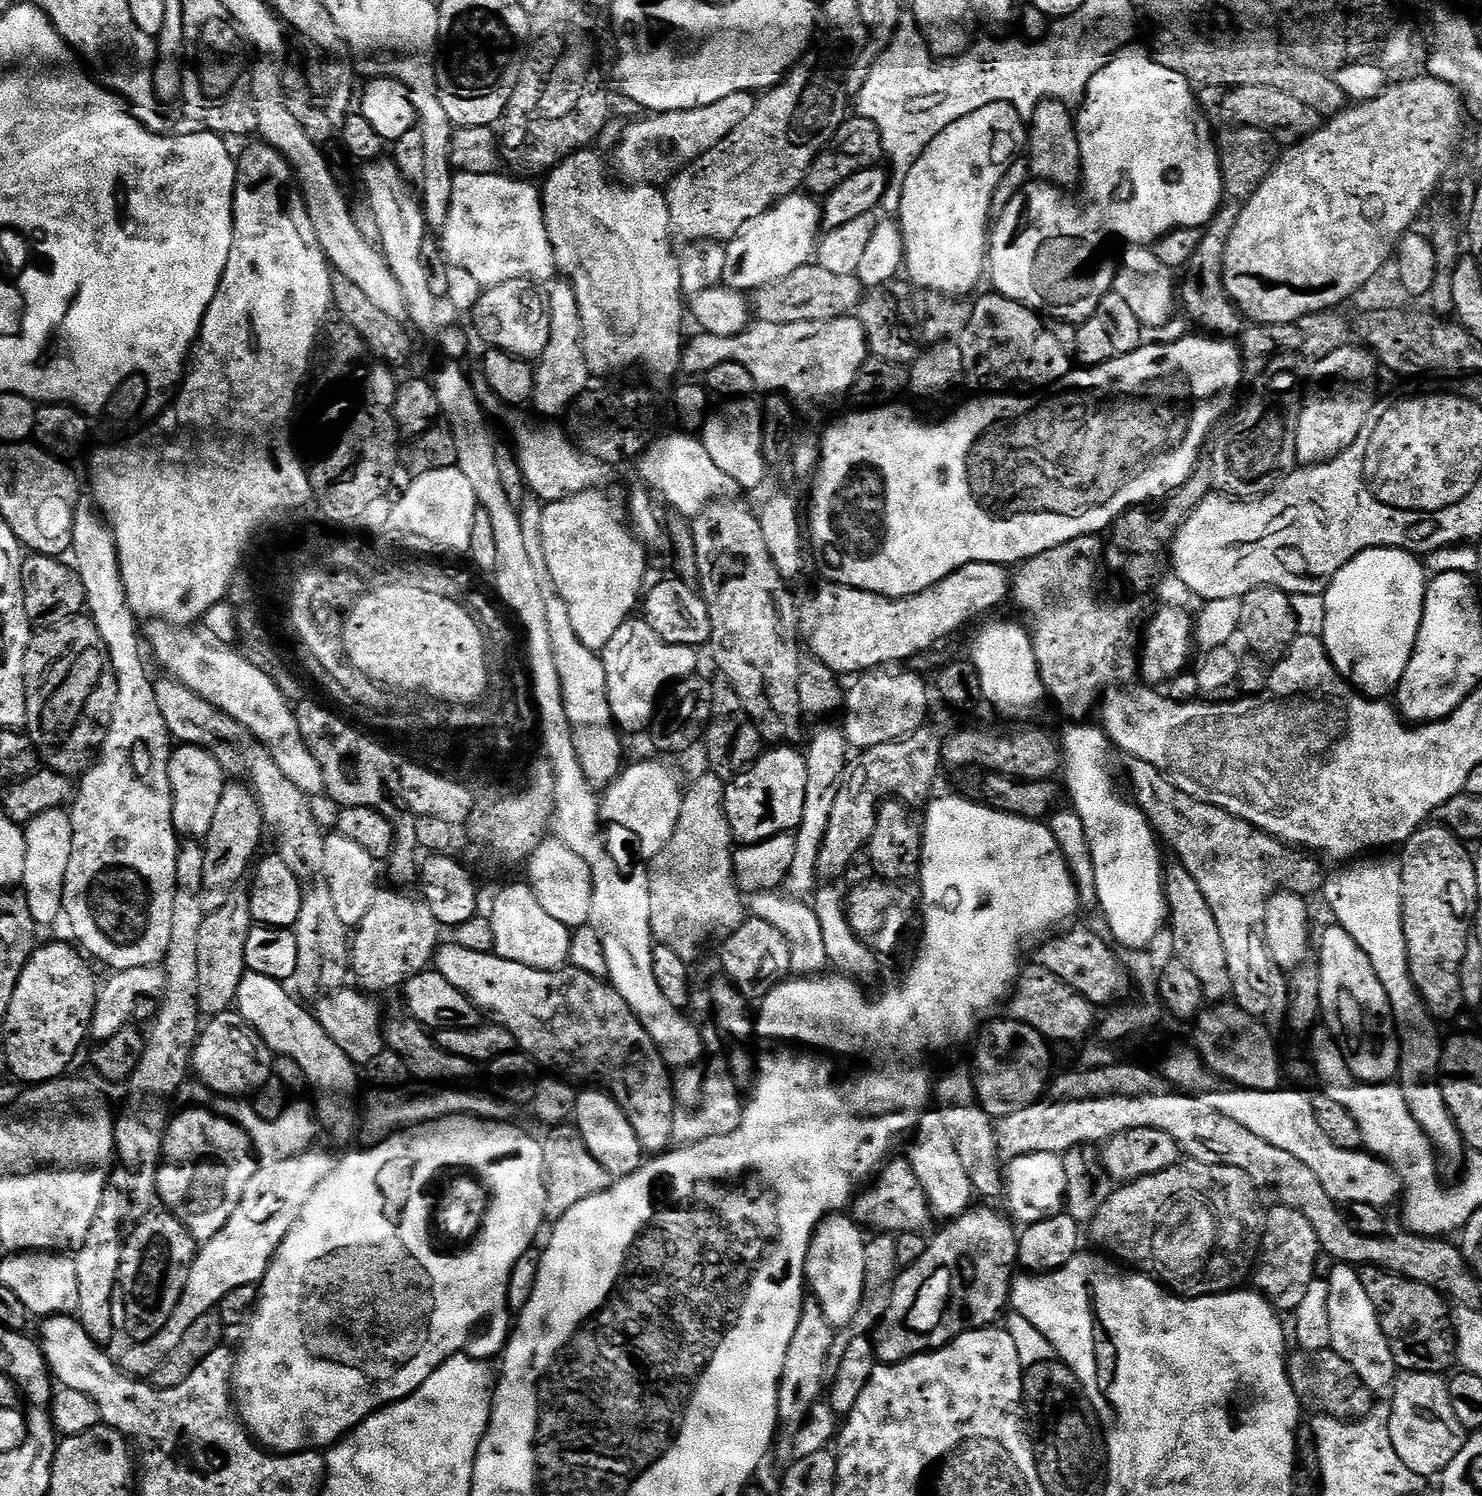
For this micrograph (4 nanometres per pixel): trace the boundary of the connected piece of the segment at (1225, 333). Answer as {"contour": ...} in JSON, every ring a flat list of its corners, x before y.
{"contour":[[1221,203,1220,209,1212,217,1212,223,1203,229,1198,250,1194,250,1192,261,1183,273,1184,285,1178,288,1178,296,1182,301,1183,311,1193,325,1196,324,1201,333,1211,334,1216,338,1236,338,1246,327,1245,317,1230,297,1224,285,1224,255,1230,234,1234,234,1234,226,1240,217,1240,208,1235,203]]}

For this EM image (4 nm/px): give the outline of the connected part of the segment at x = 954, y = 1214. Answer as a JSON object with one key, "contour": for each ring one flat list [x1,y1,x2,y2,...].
{"contour":[[938,1110,925,1111,914,1129,916,1141,912,1144,912,1154,907,1155,907,1161,912,1165,912,1173,918,1178,922,1190,926,1194,929,1213,942,1220,951,1222,957,1220,963,1212,967,1212,974,1204,974,1193,970,1174,962,1170,962,1162,958,1159,958,1150,950,1134,946,1131,946,1125,942,1114]]}

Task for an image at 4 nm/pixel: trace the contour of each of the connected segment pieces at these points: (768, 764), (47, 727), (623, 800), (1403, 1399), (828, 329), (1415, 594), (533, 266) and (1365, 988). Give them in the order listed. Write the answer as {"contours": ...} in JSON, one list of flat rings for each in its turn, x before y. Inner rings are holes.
{"contours":[[[772,746,767,749,763,754,761,754,758,759,752,763,746,771,741,772,740,775,732,777,731,780,727,781,724,790,724,809,726,810,726,818,730,822,732,827,732,838,737,845,743,846,746,844,757,844,762,842,766,838,771,836,782,836,785,834,795,833,796,828,802,822,802,806,806,806,806,762,804,761,804,752,798,750,795,752,795,747,792,746]],[[84,614,74,620,53,624,51,628,37,631,30,646,23,651,25,682,25,704,28,723,26,735,40,751,40,759,45,769,69,778,79,777,88,771,104,743,104,735,110,722,110,714,116,697,116,675,108,657,106,646,94,626,94,622]],[[638,762,633,768,625,767,619,776,608,784,608,797,603,797,600,814,605,825,617,824,636,839,640,856,650,862,670,842,674,826,684,809,685,789,680,788,676,772,662,762]],[[1435,1372,1399,1373,1390,1398,1390,1439,1398,1457,1414,1474,1436,1478,1462,1450,1466,1433,1450,1402,1448,1380],[1396,1392,1396,1393,1395,1393]],[[845,318,834,320,831,324,814,331,810,324,766,324,756,322,741,336,731,336,723,340,721,336,699,334,687,341,682,353,682,368,686,373,697,372,703,374,718,366,724,360,733,360,750,372,757,389,764,394,783,394,800,412,812,416,815,412,828,412,832,408,831,400,844,396,855,389,860,375,860,368,869,359,868,339,864,336,864,327,859,319]],[[1371,548,1342,566,1323,595,1326,626,1322,639,1328,657,1340,675,1369,698,1395,693,1412,657,1426,587,1425,565,1416,560,1401,548]],[[457,171,452,178,450,214,438,236,445,261,453,269,461,268,473,285,481,284,484,290,515,280,551,281,557,273,544,225,541,189,527,184,527,179,504,175]],[[1331,927,1320,940,1318,955,1323,1023,1339,1042,1346,1064,1357,1080,1365,1084,1395,1081,1400,1070,1400,1038,1386,990,1382,990,1382,982,1378,982,1378,974,1374,974,1374,966,1370,966,1370,958,1366,958,1358,942,1344,928]]]}

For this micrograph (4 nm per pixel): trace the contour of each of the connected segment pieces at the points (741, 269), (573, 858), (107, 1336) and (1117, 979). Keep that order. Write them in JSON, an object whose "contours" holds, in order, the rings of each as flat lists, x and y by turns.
{"contours":[[[793,194,779,200,769,212,752,223,727,245,723,287,734,292,755,293,769,284,790,278,794,270,813,263,822,232,822,208,811,195]],[[545,838,538,850,534,850,534,854,528,857,527,868,526,883,538,900,538,906,542,906,546,914,550,914,557,922,562,922,569,930,583,928,589,923,592,875,588,864,582,862,582,858,578,858,570,846,555,838]],[[112,1202,105,1203,104,1207,100,1209,100,1213,94,1218,94,1226,90,1226,90,1234,86,1234,86,1238,84,1239,84,1245,79,1248,79,1250,75,1253,74,1259,76,1262,76,1273,78,1274,78,1306,75,1310,75,1315,78,1317,80,1321,80,1325,84,1328,84,1332,89,1338,95,1342,99,1346,108,1346,108,1343,112,1340,112,1335,115,1334,116,1328,118,1332,118,1320,112,1317,112,1300,114,1304,114,1297,118,1292,118,1270,120,1269,120,1250,122,1247,122,1232,120,1236,120,1208,116,1204,112,1204]],[[1071,928,1052,938,1057,940,1047,941,1049,944,1041,950,1039,963,1049,968,1059,980,1066,982,1066,986,1073,988,1079,996,1085,996,1094,1006,1108,1004,1111,1000,1126,995,1130,975,1121,957,1116,957,1117,949,1096,932,1087,932,1084,928]]]}

